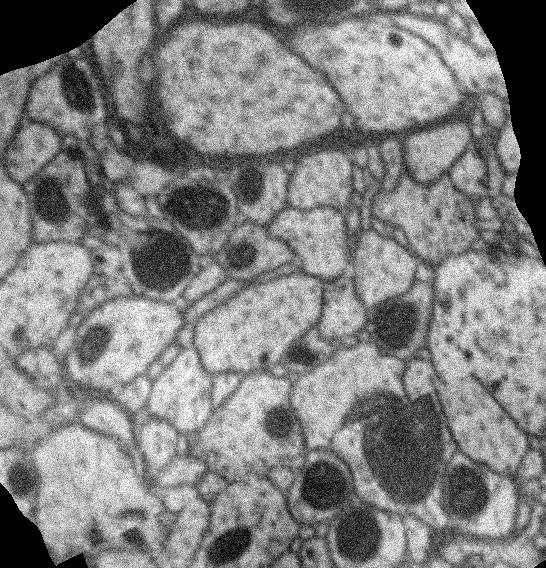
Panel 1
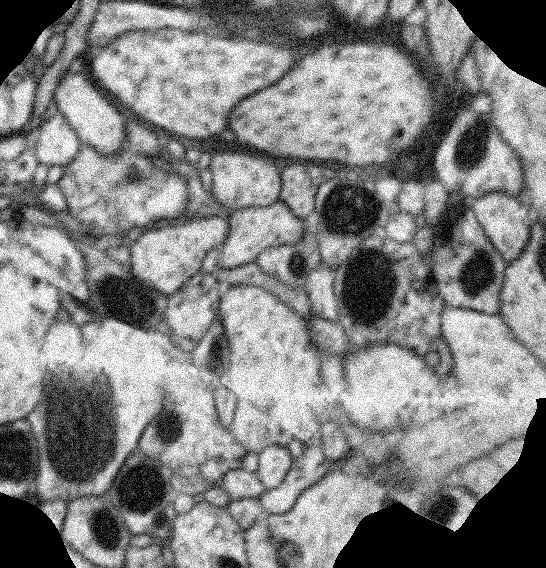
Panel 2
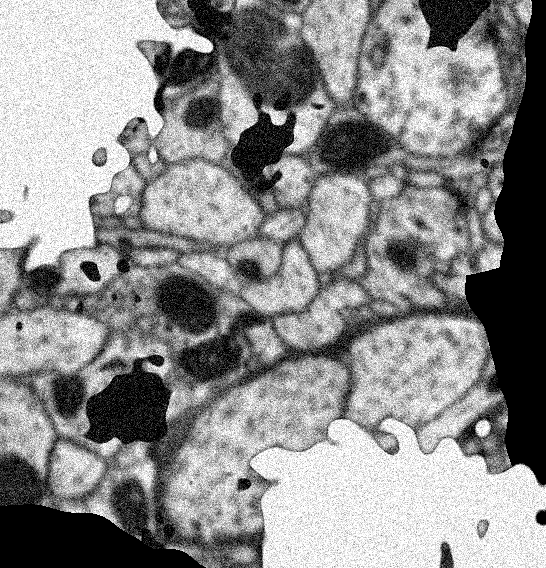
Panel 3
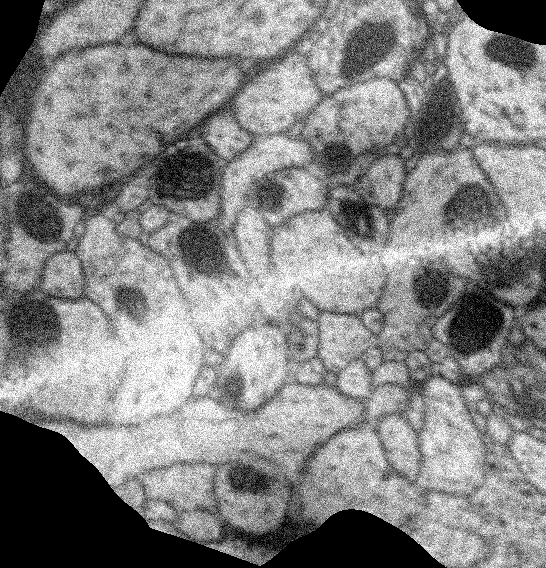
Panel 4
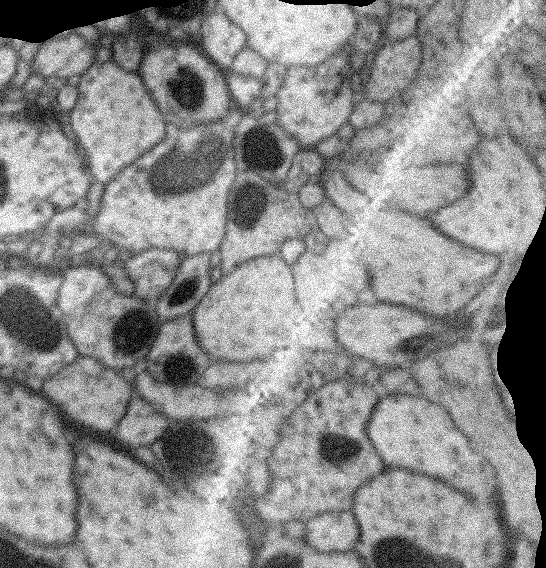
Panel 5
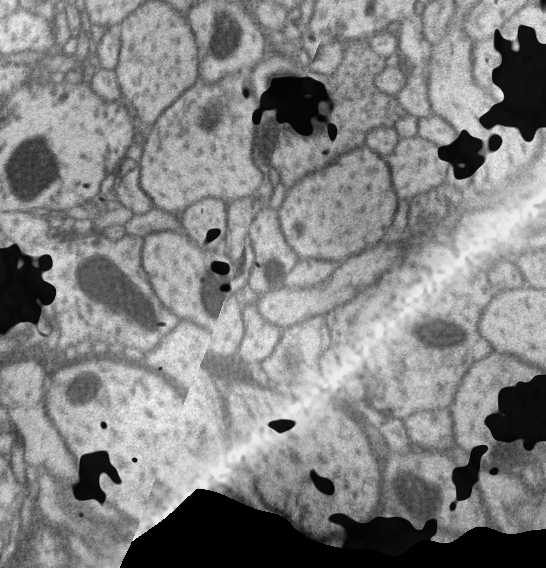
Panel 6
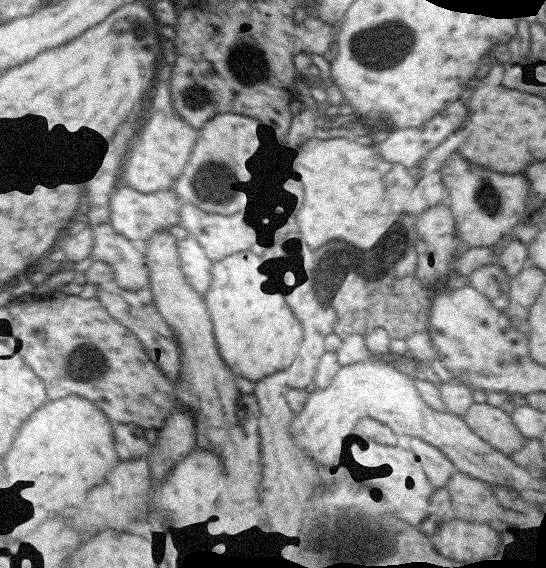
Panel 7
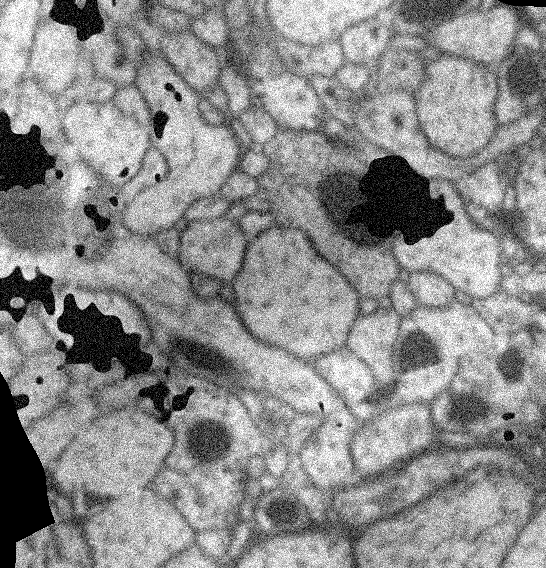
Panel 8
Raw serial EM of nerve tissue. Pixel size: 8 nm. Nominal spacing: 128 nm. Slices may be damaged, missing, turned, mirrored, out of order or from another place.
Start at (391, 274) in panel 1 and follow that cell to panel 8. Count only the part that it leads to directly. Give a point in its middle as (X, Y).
(439, 345)

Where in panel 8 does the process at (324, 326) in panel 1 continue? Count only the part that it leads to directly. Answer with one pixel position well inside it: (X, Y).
(432, 291)

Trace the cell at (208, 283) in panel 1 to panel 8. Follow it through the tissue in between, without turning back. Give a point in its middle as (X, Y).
(340, 368)

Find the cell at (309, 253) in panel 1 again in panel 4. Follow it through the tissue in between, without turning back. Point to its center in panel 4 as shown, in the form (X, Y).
(266, 154)

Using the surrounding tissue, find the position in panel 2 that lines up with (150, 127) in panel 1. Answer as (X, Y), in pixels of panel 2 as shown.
(401, 155)

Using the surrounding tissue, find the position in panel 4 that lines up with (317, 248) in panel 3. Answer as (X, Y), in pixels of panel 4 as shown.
(334, 138)

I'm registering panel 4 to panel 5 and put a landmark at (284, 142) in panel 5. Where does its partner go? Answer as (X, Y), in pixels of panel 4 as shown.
(477, 339)

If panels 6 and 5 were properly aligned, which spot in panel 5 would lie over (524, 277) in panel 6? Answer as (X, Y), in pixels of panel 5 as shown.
(412, 389)

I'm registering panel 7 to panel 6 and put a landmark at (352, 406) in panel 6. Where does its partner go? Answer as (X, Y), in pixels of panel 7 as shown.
(26, 281)

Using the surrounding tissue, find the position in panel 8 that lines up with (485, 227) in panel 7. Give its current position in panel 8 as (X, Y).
(370, 109)

